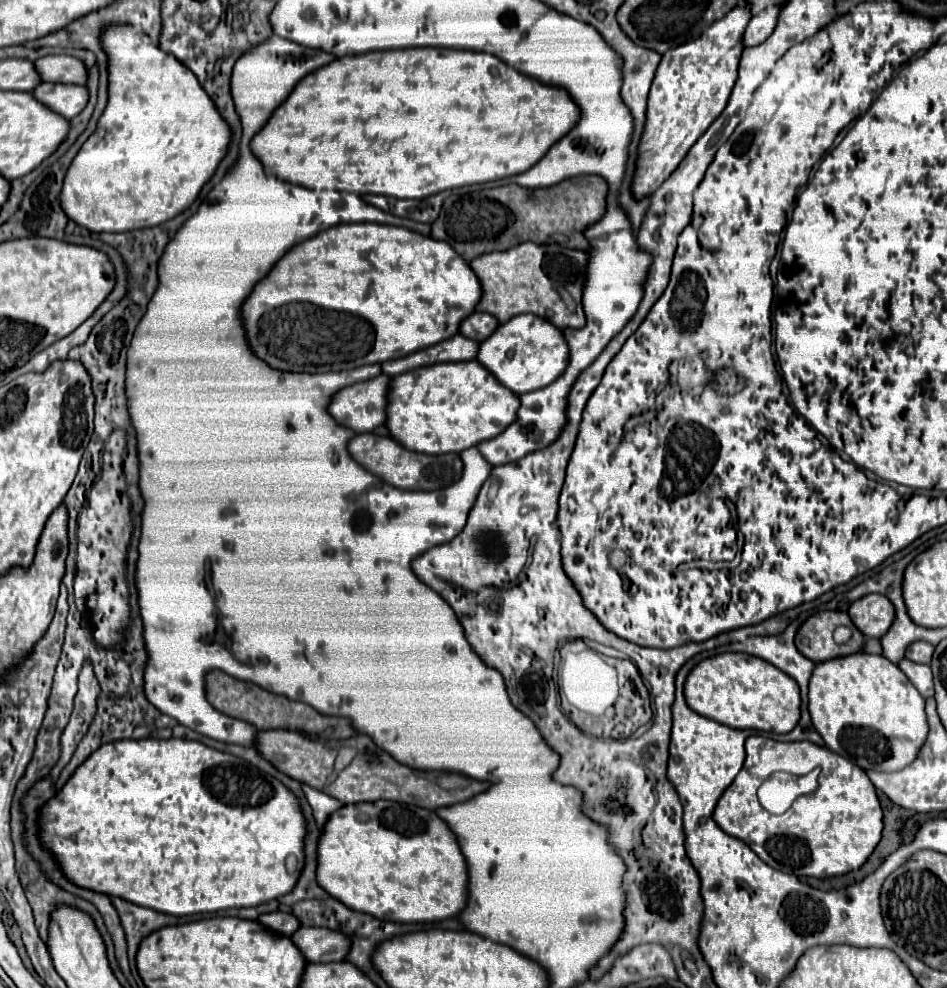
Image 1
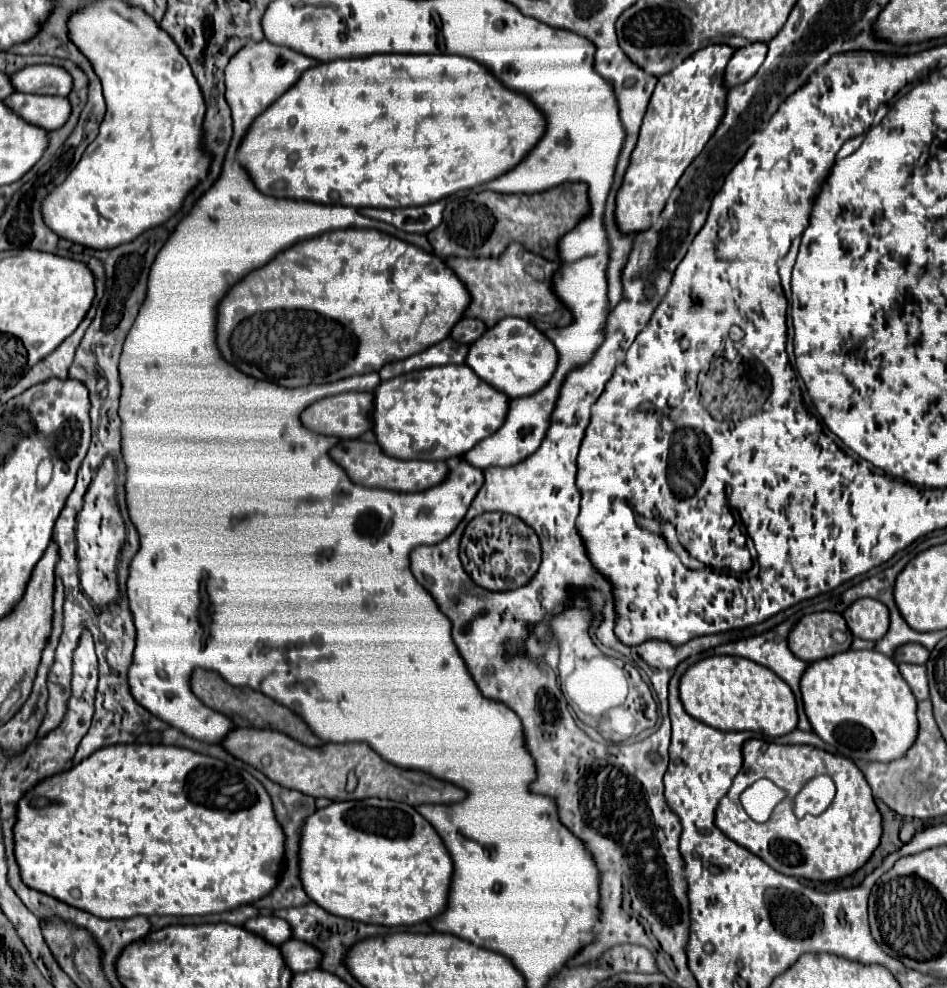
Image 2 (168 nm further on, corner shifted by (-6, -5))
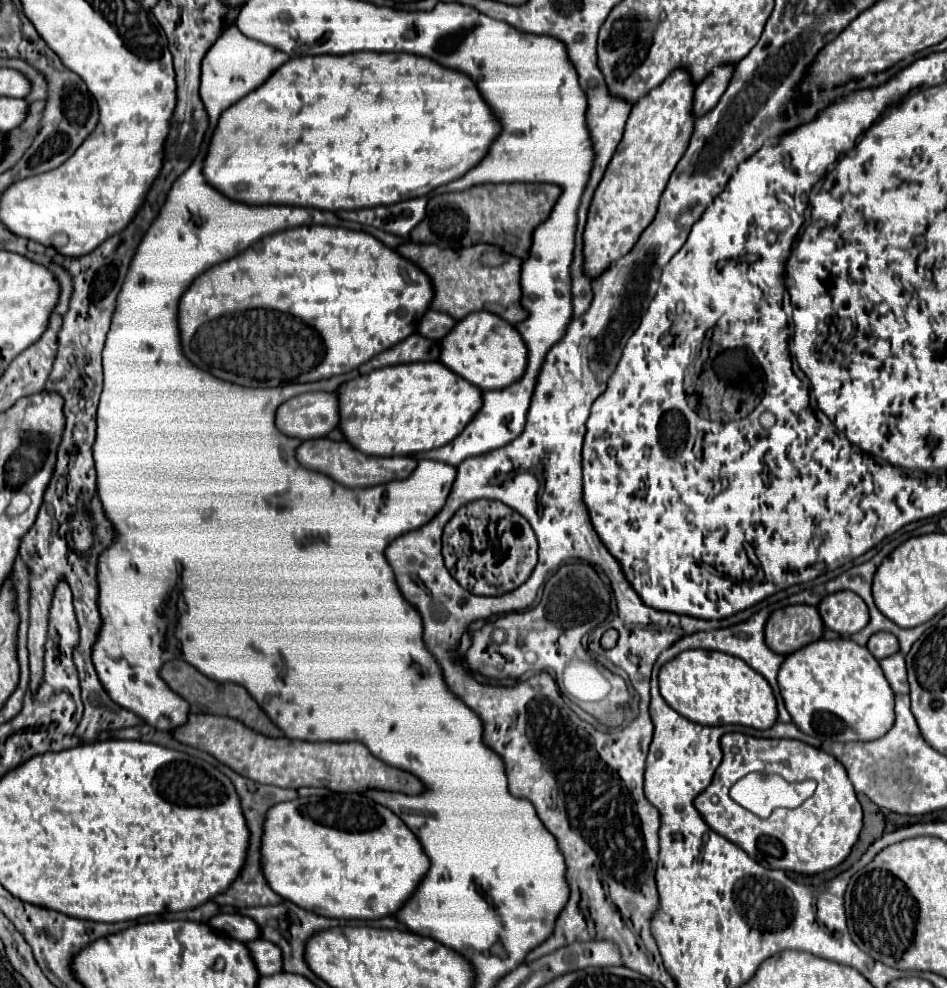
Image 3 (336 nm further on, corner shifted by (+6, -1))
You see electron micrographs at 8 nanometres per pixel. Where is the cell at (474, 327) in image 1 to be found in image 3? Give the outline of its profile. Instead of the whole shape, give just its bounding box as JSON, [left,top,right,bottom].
[417,309,457,341]

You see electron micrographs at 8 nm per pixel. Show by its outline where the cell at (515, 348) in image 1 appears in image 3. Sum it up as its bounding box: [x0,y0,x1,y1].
[441,311,529,391]

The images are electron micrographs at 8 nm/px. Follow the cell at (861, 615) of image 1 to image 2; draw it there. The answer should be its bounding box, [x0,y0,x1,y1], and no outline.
[843,597,889,641]

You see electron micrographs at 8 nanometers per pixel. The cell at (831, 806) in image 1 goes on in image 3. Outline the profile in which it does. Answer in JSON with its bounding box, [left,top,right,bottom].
[695,733,863,875]

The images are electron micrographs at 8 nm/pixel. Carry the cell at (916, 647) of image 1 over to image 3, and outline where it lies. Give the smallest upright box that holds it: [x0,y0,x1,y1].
[867,633,899,659]

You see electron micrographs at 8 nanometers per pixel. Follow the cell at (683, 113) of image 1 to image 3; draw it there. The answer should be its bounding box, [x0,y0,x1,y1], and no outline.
[583,67,695,277]

